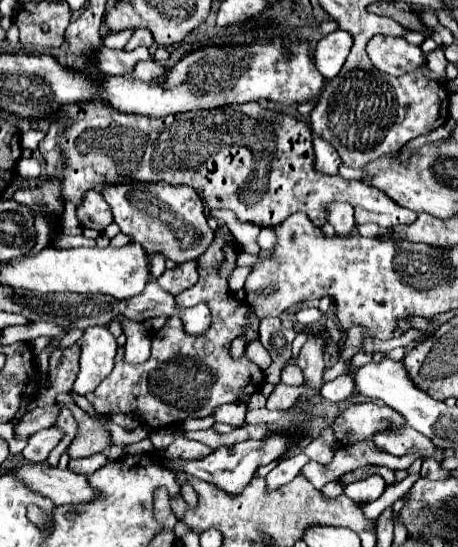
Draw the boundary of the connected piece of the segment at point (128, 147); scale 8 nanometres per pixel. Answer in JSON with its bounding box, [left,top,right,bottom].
[39,102,417,228]

